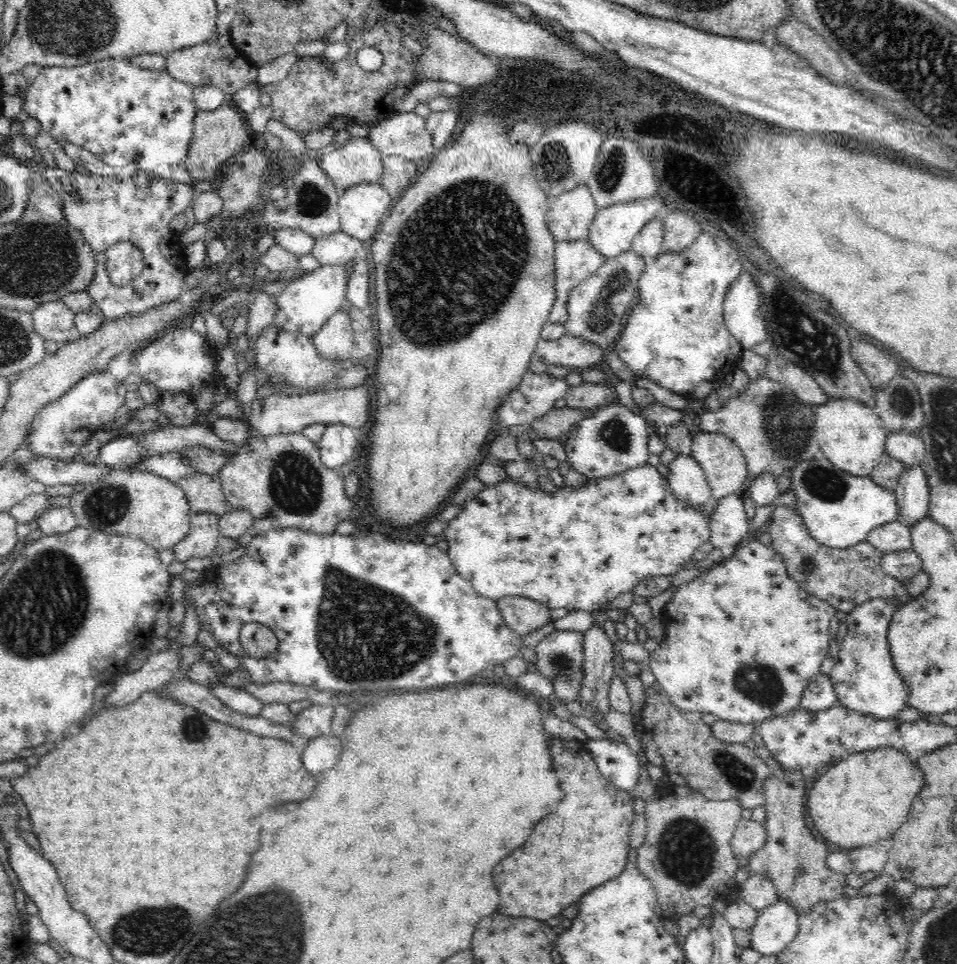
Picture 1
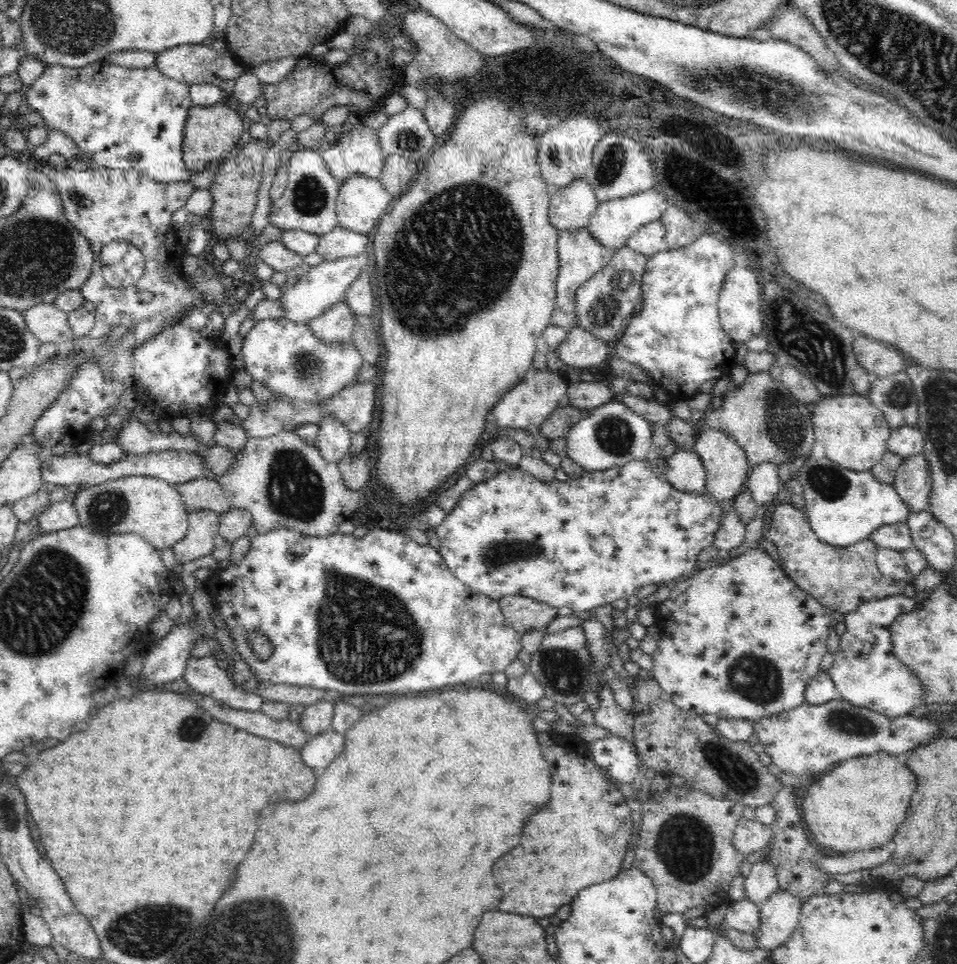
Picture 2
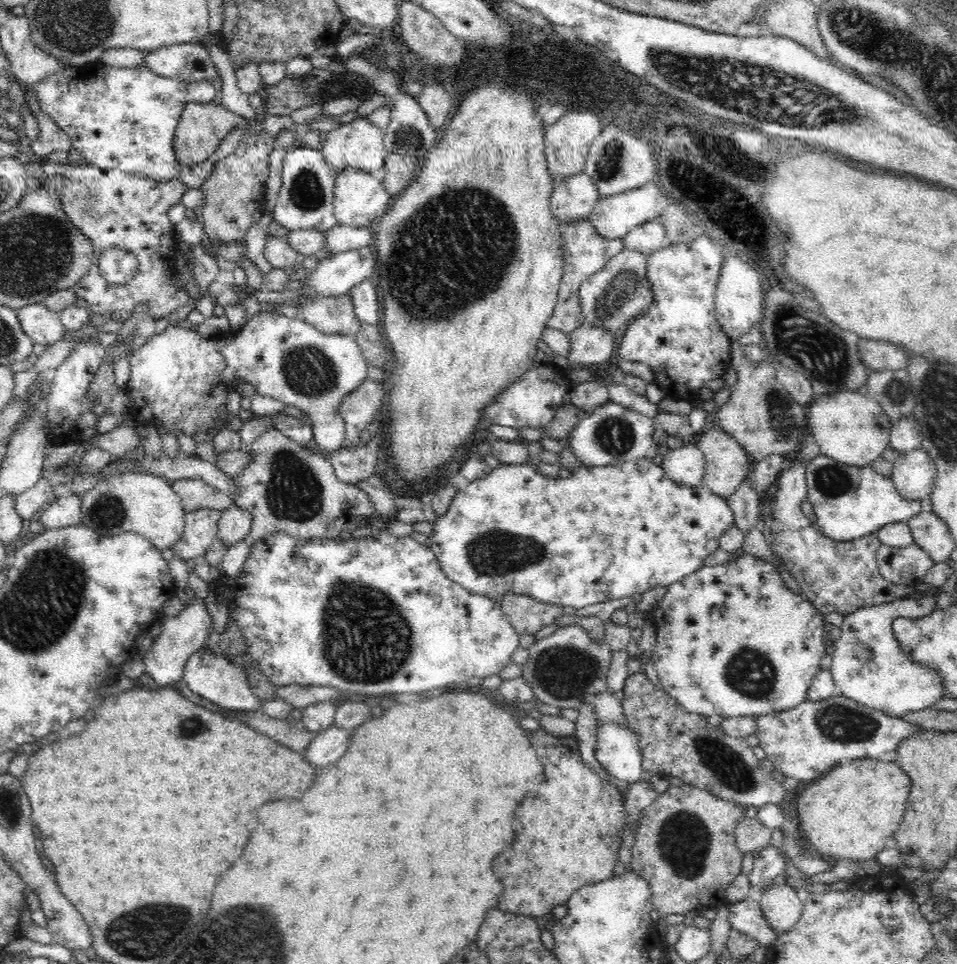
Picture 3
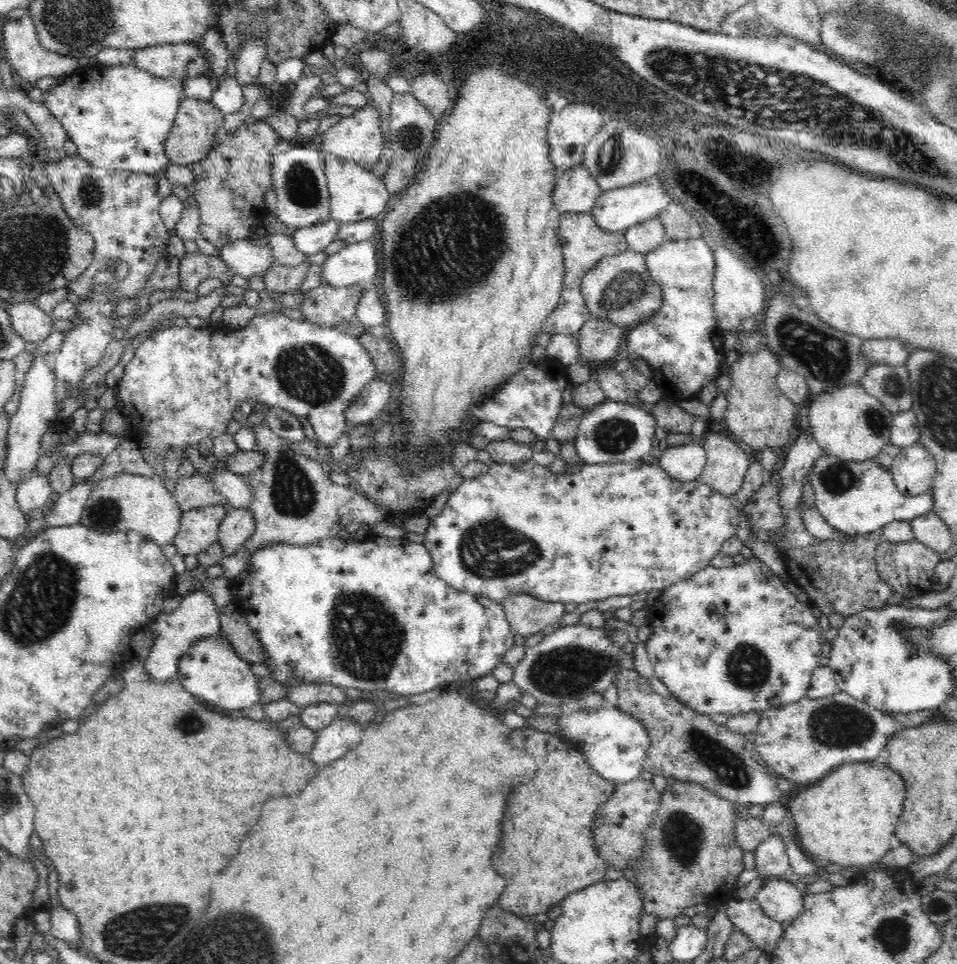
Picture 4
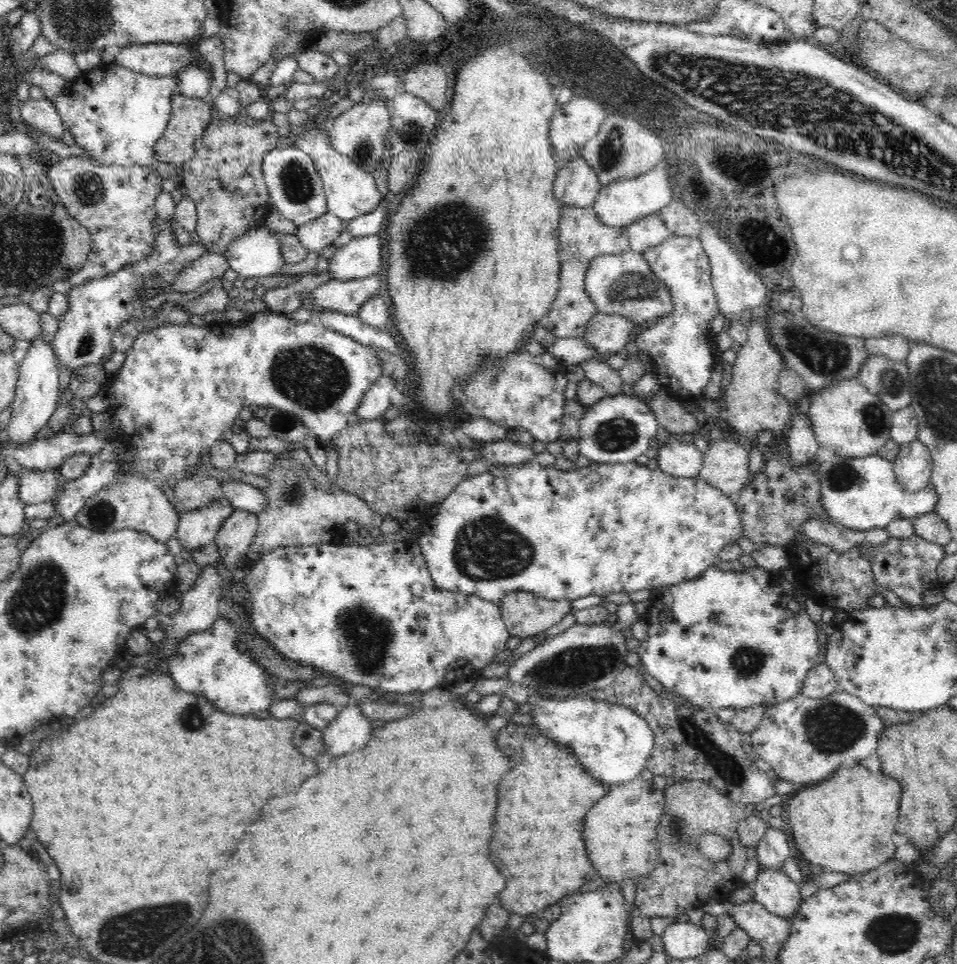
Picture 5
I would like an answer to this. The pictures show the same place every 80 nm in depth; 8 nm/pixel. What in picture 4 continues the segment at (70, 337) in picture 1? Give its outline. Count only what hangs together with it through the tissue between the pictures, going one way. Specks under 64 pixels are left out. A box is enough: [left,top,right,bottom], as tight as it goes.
[5,301,54,343]

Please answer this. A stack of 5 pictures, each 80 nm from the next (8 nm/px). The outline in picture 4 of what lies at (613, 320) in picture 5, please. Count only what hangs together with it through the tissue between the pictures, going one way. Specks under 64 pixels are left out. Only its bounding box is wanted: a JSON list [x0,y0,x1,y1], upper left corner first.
[576,319,624,364]

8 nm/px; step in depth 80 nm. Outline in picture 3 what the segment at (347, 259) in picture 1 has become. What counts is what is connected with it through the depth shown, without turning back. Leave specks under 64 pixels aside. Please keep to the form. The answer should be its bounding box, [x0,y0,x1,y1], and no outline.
[324,224,372,255]

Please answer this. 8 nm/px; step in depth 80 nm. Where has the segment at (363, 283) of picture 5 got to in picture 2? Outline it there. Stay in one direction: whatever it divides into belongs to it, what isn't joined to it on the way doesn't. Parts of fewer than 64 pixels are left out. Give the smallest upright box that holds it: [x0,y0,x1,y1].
[309,302,354,343]

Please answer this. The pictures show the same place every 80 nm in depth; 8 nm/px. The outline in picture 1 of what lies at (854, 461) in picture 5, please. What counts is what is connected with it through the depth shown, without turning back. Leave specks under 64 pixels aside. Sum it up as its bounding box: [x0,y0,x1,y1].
[790,455,898,548]

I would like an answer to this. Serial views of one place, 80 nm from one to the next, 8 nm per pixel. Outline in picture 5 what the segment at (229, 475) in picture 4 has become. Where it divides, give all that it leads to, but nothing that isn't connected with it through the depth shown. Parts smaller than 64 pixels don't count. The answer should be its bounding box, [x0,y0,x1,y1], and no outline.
[223,480,267,514]

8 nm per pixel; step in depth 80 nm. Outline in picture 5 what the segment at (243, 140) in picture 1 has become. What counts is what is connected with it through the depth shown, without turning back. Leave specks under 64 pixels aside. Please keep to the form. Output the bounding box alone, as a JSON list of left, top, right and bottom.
[155,93,211,166]

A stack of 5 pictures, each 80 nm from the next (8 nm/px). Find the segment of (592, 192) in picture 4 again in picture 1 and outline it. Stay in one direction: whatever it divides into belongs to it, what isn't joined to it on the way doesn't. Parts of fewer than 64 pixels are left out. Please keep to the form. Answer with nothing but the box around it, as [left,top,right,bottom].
[546,185,597,243]

